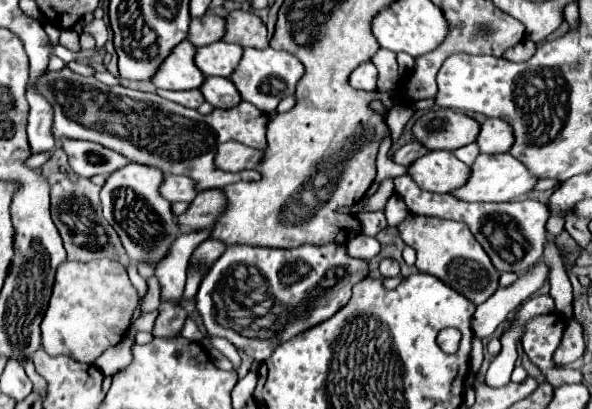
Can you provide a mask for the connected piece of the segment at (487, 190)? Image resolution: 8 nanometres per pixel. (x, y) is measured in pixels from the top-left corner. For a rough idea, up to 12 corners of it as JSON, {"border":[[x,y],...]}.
{"border":[[480,154],[464,202],[510,202],[540,178],[512,154]]}

